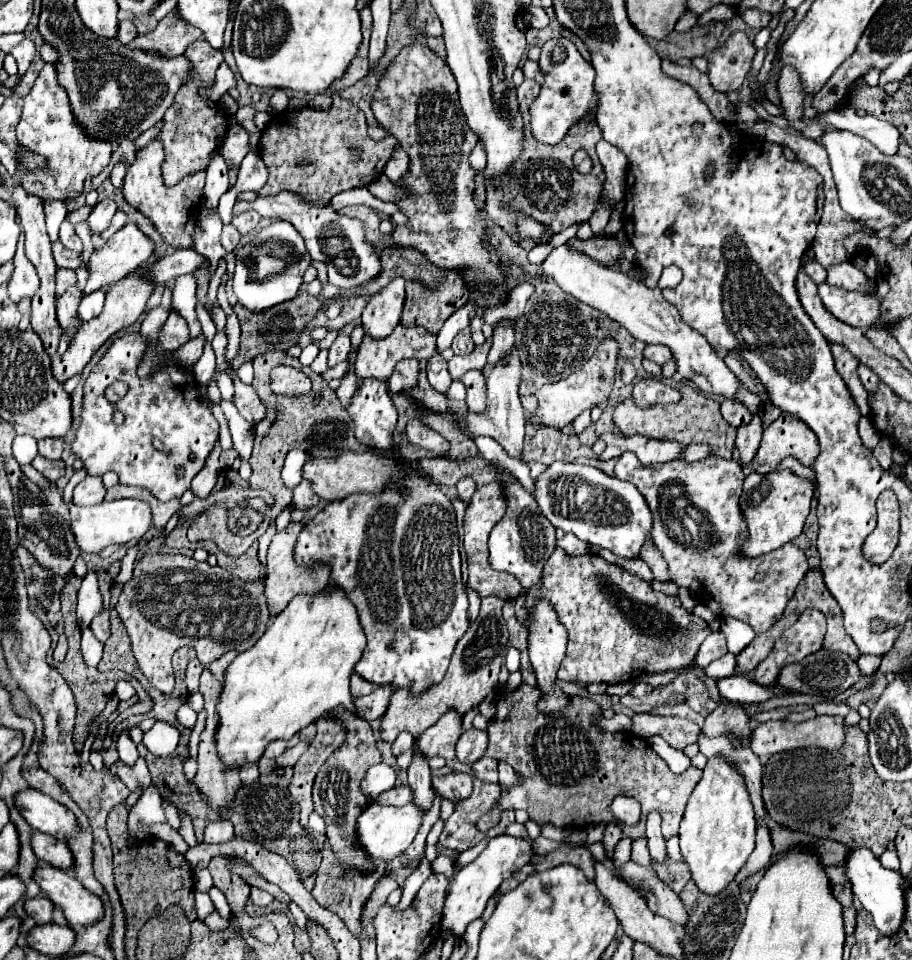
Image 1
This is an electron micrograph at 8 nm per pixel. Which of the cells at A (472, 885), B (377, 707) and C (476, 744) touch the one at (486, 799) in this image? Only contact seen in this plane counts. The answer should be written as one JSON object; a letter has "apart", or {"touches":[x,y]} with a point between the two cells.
{"A":{"touches":[497,835]},"B":"apart","C":"apart"}

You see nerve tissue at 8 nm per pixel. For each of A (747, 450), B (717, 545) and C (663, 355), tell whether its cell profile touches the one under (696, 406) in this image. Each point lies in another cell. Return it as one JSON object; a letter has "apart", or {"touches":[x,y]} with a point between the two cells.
{"A":{"touches":[735,436]},"B":{"touches":[721,457]},"C":"apart"}

